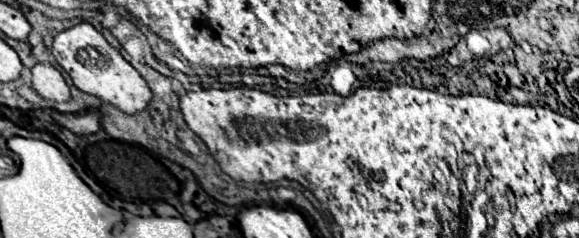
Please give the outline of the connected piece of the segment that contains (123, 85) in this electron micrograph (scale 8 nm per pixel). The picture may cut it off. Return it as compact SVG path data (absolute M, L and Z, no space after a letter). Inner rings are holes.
M80 22L68 30L58 32L52 42L52 54L56 62L70 74L78 90L98 96L100 100L120 108L126 114L146 110L154 96L140 72L128 60L124 60L118 50L114 50L114 46L102 36L102 32L98 32L88 22Z

